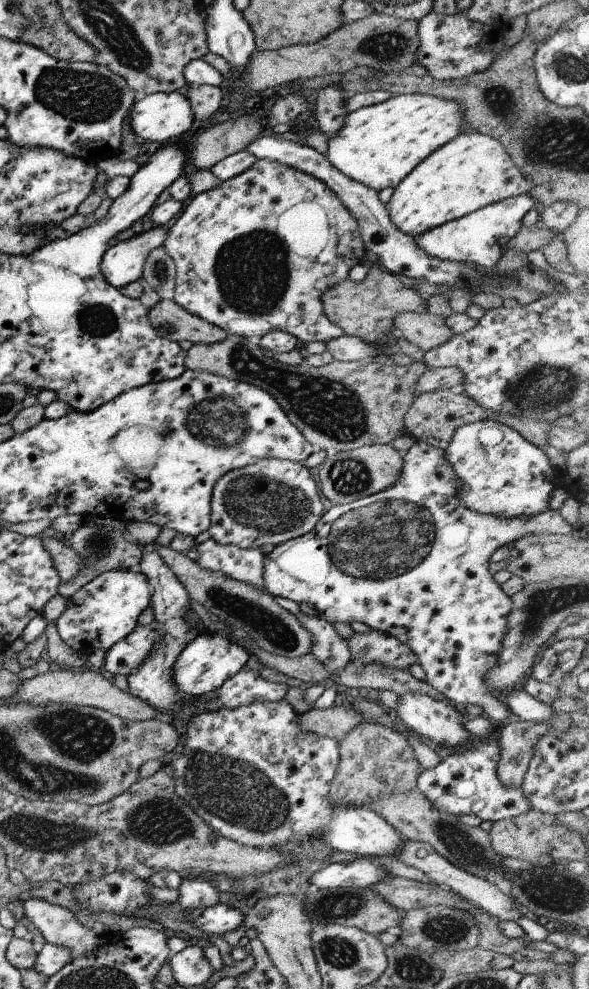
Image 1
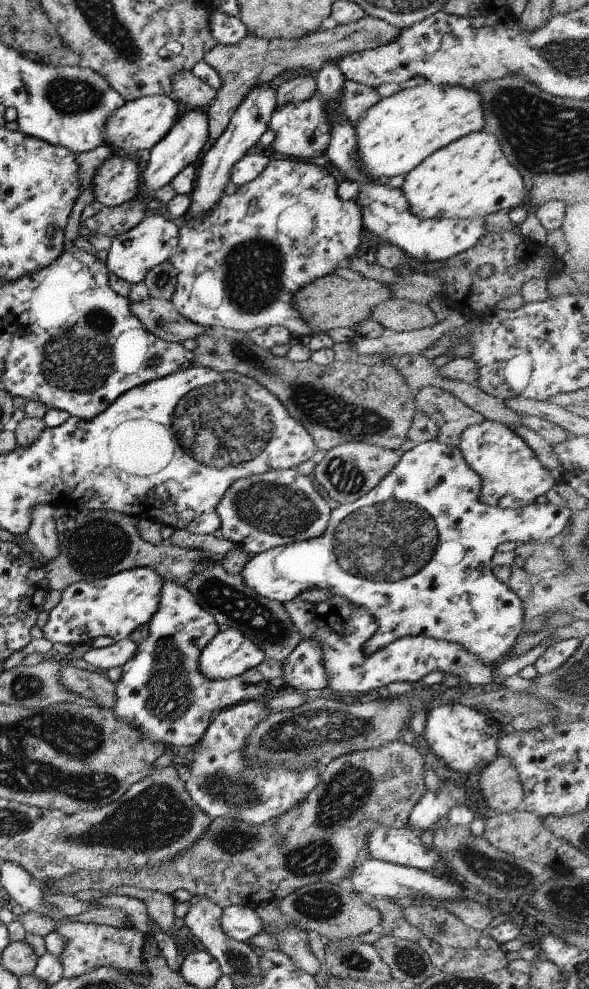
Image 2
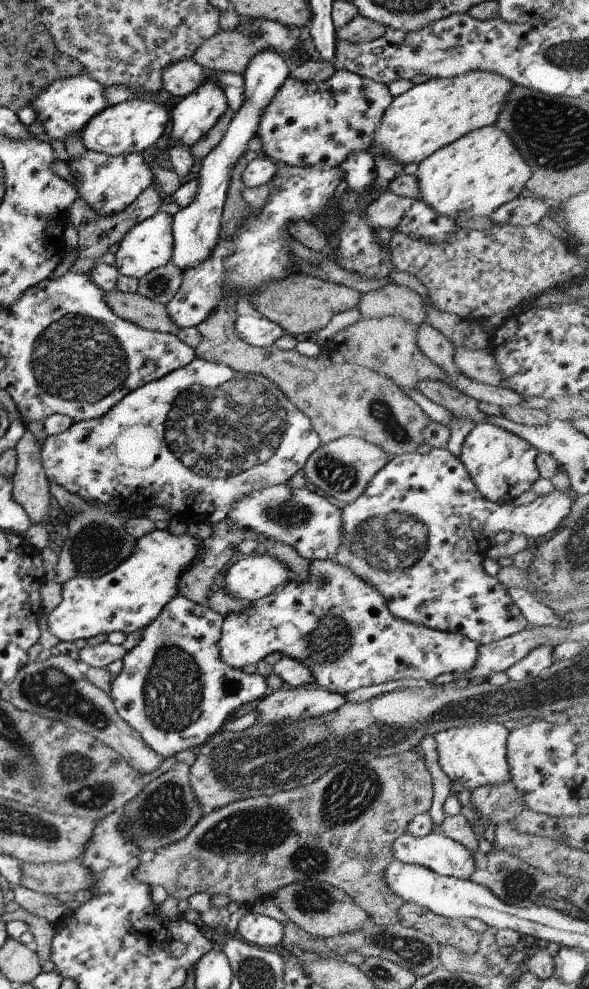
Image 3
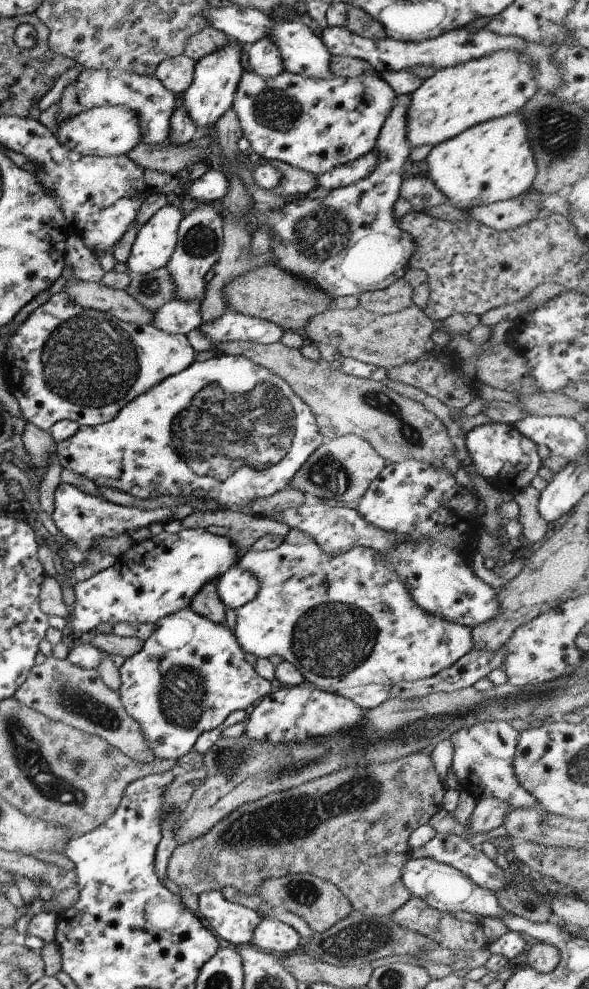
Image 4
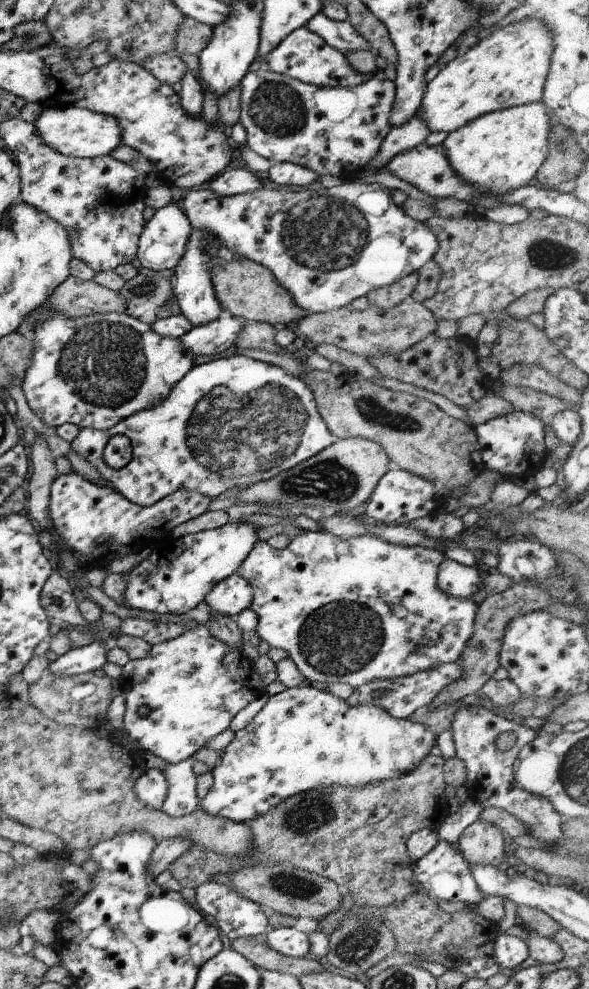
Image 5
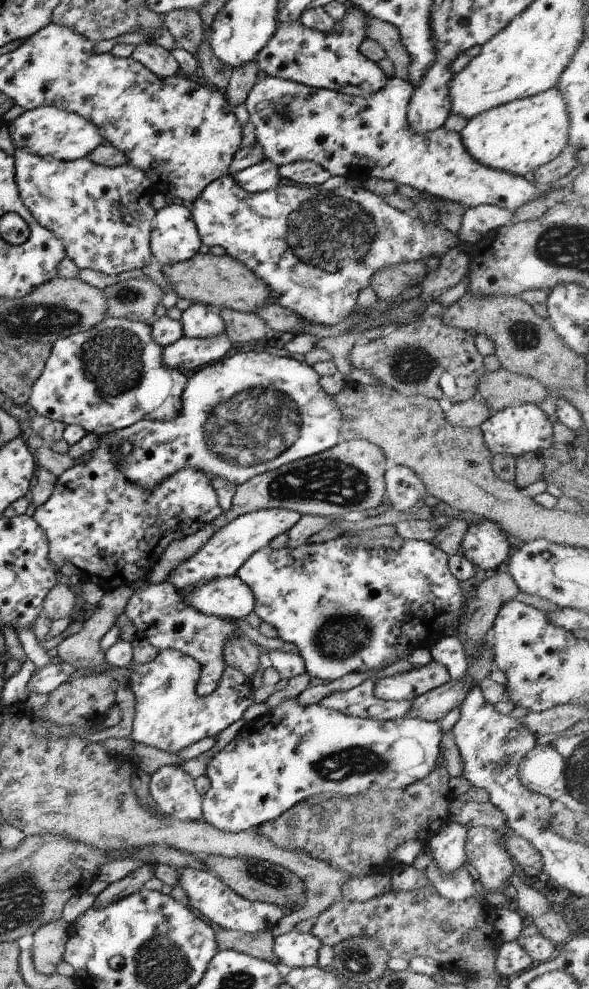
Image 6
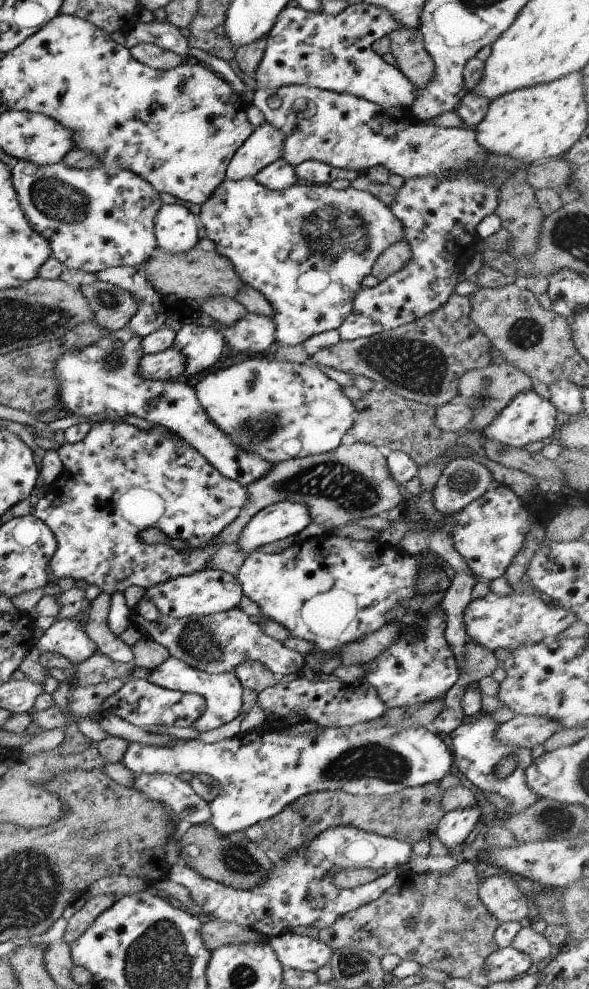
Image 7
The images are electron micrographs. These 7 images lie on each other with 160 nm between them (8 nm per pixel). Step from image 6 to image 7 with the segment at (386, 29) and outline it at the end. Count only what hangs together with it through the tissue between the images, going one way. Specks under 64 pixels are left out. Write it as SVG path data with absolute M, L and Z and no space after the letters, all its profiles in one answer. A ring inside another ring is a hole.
M405 26L388 35L388 52L395 58L397 68L416 89L422 89L434 77L434 64L430 54L423 48L422 34L418 28Z

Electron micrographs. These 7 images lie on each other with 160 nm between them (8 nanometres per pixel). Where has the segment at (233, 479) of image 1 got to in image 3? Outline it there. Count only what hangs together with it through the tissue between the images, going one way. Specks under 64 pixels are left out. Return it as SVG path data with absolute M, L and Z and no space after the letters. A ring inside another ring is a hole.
M286 483L263 488L247 497L241 497L239 501L232 505L226 517L229 517L237 526L249 529L258 536L257 542L260 547L258 551L262 551L263 539L273 539L289 544L303 558L308 558L309 560L331 560L342 543L343 531L340 509L331 505L324 497L317 496L317 494L304 488L291 492Z

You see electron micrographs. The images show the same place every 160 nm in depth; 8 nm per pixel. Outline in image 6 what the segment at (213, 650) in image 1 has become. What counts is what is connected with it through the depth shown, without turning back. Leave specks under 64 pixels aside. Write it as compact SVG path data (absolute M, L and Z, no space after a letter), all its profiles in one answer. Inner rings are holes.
M341 535L334 539L320 543L303 543L295 548L283 547L272 549L264 546L256 550L241 566L235 571L235 576L241 579L252 592L255 604L253 612L267 624L271 624L277 631L277 637L285 642L291 642L298 650L299 656L304 662L304 672L310 677L319 678L329 683L336 678L341 678L343 674L349 672L363 672L379 668L384 662L395 662L401 658L402 654L414 647L431 647L431 644L447 634L448 626L457 623L456 631L458 636L462 636L464 624L467 622L465 600L468 592L459 588L458 580L449 572L448 559L442 550L433 546L427 541L417 541L416 539L402 539L399 535L393 538L365 538L365 536Z

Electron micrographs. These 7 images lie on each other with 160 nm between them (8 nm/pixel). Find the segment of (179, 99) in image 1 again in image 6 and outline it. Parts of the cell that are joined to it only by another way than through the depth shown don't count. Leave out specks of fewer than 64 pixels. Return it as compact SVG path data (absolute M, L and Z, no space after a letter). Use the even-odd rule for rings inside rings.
M51 105L23 111L14 119L7 117L4 124L15 149L58 161L83 158L93 147L103 144L100 130L92 123L75 113L68 113Z

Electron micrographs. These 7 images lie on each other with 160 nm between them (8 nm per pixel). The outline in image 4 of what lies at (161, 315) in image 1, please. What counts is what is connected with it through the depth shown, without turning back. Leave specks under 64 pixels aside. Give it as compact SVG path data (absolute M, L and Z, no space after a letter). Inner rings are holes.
M64 262L63 270L61 270L61 277L65 280L63 293L70 298L75 304L82 306L84 309L93 309L102 313L109 313L116 319L126 324L141 324L151 325L153 313L150 313L146 308L141 306L140 302L137 302L129 293L124 290L113 290L113 288L107 288L104 284L88 283L80 281L73 275L71 266Z

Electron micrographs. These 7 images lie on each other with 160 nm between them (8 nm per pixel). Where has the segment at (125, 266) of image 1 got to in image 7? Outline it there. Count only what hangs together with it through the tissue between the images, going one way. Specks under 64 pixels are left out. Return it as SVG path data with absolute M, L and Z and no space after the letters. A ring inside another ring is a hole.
M162 204L154 216L156 246L167 253L182 253L192 249L198 242L197 229L200 227L197 214L183 204Z

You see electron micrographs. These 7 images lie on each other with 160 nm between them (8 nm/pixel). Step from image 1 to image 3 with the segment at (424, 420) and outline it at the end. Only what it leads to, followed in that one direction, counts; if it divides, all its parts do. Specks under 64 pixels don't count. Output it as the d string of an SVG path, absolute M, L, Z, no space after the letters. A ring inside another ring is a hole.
M422 380L416 382L416 388L429 400L449 409L456 417L467 417L474 424L484 422L486 416L477 409L477 402L445 381Z

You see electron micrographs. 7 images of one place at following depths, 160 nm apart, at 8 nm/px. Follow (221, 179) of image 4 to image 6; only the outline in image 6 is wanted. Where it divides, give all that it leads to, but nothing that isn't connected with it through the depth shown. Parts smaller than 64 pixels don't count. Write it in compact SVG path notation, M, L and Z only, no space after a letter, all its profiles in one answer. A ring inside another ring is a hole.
M263 158L253 166L235 173L232 179L237 183L237 186L247 192L266 191L282 183L280 176L277 174L277 167L270 160Z

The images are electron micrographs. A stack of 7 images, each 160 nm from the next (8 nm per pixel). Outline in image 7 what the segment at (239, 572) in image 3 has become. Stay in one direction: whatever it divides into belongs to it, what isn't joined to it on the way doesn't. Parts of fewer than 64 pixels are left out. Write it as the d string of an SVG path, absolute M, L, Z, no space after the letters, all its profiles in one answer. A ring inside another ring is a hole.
M205 568L196 573L179 575L165 582L154 584L148 589L144 589L142 597L151 601L161 614L179 618L200 617L238 607L241 595L243 595L241 587L236 578L217 569Z

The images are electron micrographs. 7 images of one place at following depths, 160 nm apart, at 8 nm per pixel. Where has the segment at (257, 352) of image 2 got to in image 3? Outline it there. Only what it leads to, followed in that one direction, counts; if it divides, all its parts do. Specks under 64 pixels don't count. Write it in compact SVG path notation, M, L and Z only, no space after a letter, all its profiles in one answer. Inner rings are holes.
M229 293L213 309L213 312L208 314L206 320L196 326L200 334L200 342L193 349L195 358L218 362L233 370L261 375L273 381L292 404L310 420L314 431L319 434L321 444L324 445L345 435L353 435L378 446L392 458L400 454L412 453L419 444L425 443L422 430L431 422L430 418L415 401L409 399L401 388L386 376L347 362L332 363L329 361L329 356L321 354L306 357L297 353L295 349L279 349L274 344L260 347L248 345L236 337L233 328L235 319L234 294Z

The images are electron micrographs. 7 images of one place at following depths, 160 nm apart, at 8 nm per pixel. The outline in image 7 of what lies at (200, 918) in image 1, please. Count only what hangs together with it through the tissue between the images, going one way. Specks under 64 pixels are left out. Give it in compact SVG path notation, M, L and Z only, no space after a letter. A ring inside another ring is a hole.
M287 931L269 938L270 948L283 968L314 973L330 961L333 951L319 939Z

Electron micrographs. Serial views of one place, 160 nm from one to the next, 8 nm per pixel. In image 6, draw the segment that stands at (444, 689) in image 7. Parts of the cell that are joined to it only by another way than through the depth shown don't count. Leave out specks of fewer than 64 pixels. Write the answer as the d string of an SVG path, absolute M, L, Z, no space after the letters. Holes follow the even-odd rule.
M431 659L423 665L381 677L374 682L373 694L384 701L412 701L451 680L447 669Z

